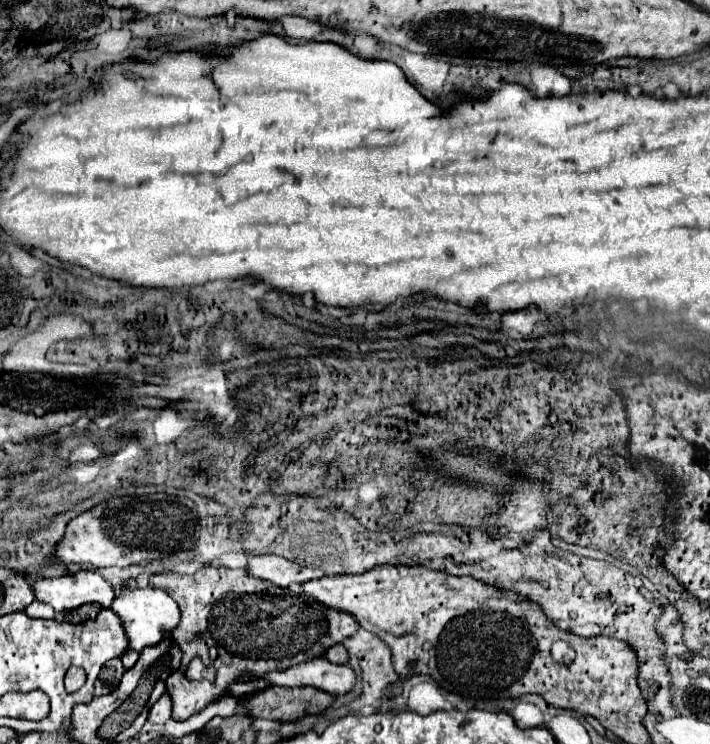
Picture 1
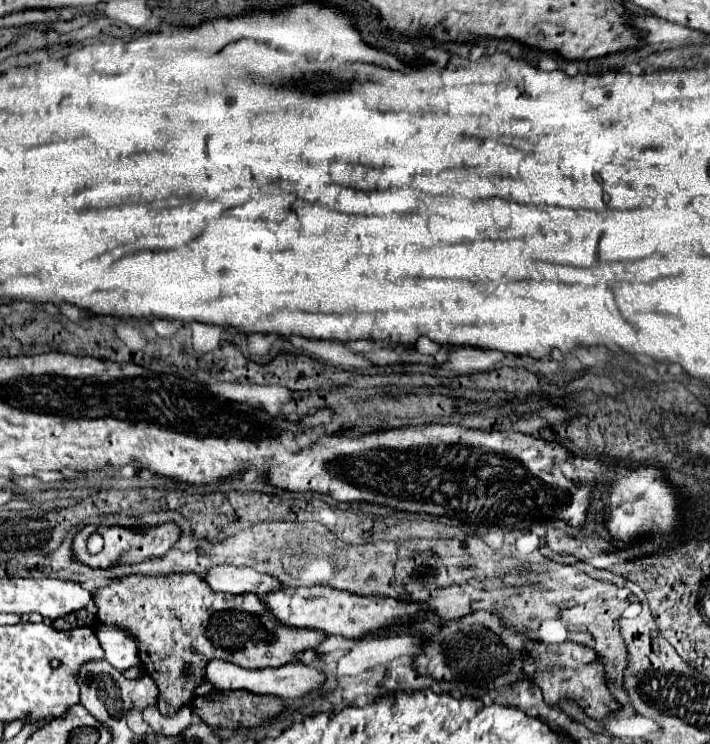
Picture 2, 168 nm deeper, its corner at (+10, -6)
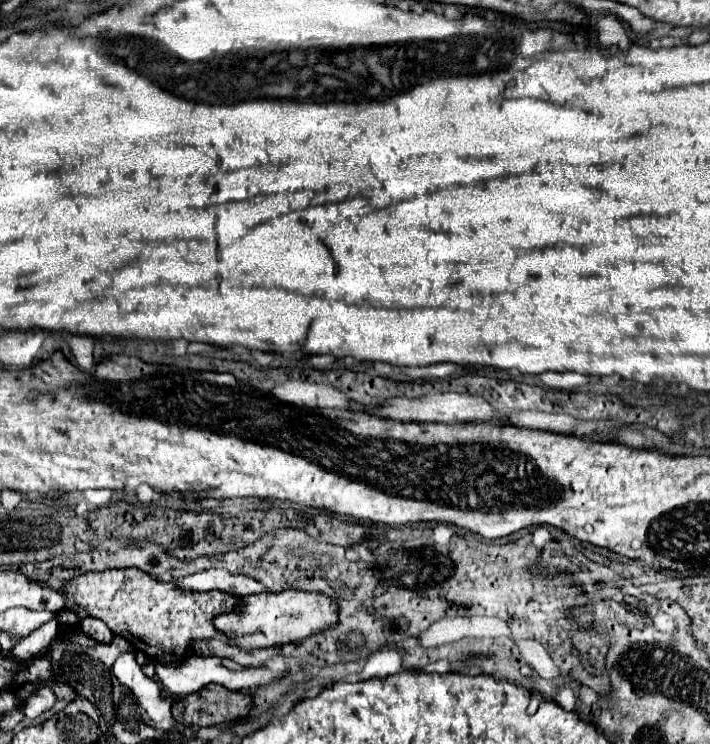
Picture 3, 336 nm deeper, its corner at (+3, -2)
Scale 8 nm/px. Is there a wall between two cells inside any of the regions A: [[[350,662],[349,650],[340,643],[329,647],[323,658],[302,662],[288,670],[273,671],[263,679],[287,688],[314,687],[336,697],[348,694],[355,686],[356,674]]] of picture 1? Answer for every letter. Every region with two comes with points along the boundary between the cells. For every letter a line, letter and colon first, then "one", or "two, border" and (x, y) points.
A: two, border (324, 657), (334, 663), (349, 663)

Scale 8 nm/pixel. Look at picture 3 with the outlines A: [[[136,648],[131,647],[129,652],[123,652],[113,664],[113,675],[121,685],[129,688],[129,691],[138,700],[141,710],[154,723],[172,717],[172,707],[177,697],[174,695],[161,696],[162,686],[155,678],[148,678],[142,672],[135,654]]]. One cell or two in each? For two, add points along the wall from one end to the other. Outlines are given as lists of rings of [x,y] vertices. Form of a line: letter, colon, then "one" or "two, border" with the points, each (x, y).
A: one

